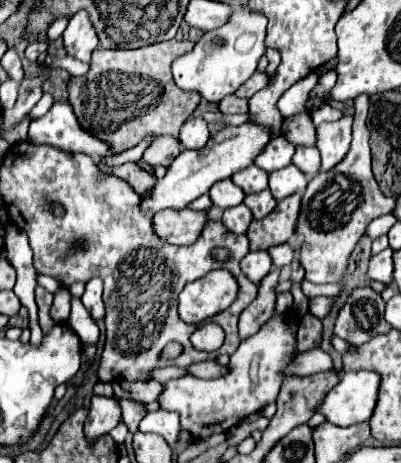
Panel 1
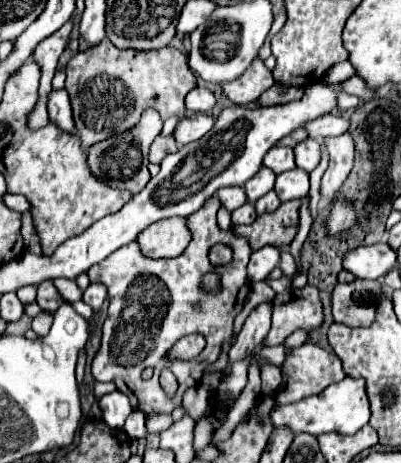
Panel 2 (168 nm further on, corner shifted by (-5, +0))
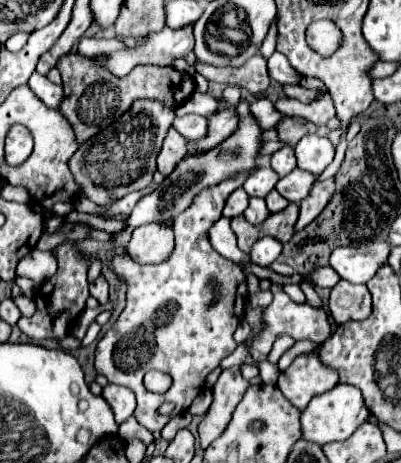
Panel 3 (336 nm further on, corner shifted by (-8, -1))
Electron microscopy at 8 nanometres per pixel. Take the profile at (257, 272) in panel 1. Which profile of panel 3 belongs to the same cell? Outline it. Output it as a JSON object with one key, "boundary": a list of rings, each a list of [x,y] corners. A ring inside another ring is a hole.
{"boundary":[[[270,236],[256,240],[256,246],[252,246],[250,260],[258,266],[268,266],[272,264],[282,252],[282,244],[278,240],[272,240]]]}

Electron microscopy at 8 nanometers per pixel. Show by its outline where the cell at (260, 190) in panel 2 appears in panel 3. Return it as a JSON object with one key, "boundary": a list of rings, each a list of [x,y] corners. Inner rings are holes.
{"boundary":[[[258,168],[244,182],[244,190],[248,196],[264,198],[276,186],[276,182],[278,182],[278,174],[272,168]]]}

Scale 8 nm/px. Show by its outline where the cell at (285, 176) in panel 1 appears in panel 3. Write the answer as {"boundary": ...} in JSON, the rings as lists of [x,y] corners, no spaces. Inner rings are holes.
{"boundary":[[[294,168],[292,174],[288,174],[288,176],[284,176],[284,178],[278,180],[276,190],[278,190],[286,200],[298,204],[298,202],[302,202],[302,200],[308,196],[314,180],[316,180],[314,174],[308,174],[308,172],[304,172],[304,170],[300,170],[300,168]]]}

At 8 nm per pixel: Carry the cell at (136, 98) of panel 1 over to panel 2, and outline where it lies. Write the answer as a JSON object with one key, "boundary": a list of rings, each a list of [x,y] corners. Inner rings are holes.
{"boundary":[[[107,37],[85,51],[77,51],[67,63],[65,89],[71,97],[75,129],[87,149],[109,135],[121,135],[137,125],[145,109],[155,109],[161,119],[185,117],[185,95],[197,87],[197,77],[187,65],[187,55],[175,47],[153,51],[117,49]]]}

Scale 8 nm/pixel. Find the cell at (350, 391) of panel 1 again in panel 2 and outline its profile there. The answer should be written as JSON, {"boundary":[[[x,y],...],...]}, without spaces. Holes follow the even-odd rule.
{"boundary":[[[345,377],[343,381],[329,385],[319,395],[305,397],[285,407],[277,405],[271,411],[271,423],[275,427],[289,425],[293,433],[311,433],[311,435],[321,435],[329,431],[353,435],[363,425],[369,423],[369,417],[371,417],[371,411],[369,411],[369,397],[365,393],[365,379],[353,379],[353,377]]]}

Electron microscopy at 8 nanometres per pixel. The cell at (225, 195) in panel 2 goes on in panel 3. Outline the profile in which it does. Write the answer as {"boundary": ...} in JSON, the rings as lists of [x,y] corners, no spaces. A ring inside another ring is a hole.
{"boundary":[[[238,188],[238,190],[234,190],[234,192],[230,194],[230,198],[226,200],[226,206],[224,206],[222,216],[234,218],[234,216],[240,216],[246,208],[248,208],[248,194],[244,192],[244,188]]]}

